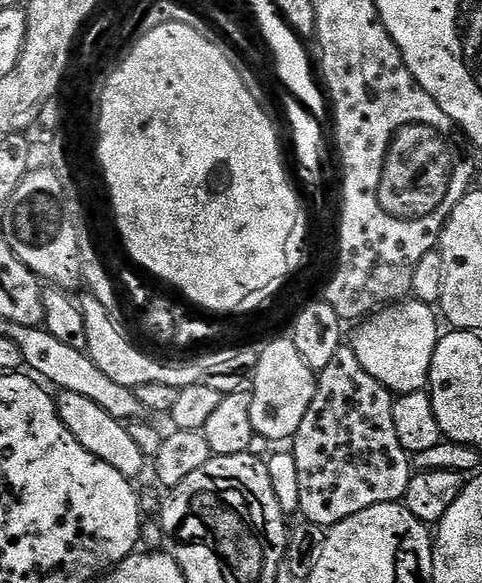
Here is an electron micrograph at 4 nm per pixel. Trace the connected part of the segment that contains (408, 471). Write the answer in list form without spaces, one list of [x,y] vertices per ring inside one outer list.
[[[349,343],[342,344],[336,355],[332,355],[328,367],[317,370],[308,415],[304,415],[292,438],[294,469],[298,472],[298,505],[305,520],[329,527],[373,505],[389,505],[405,498],[412,476],[412,457],[400,447],[400,439],[396,439],[396,423],[392,423],[395,400],[395,394],[364,371]]]

